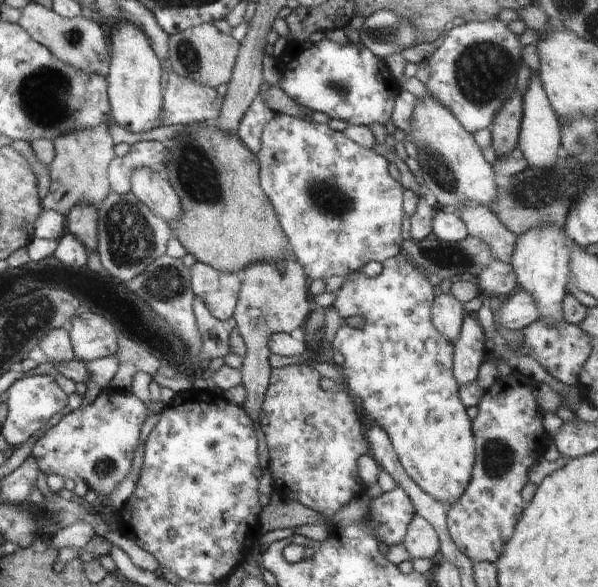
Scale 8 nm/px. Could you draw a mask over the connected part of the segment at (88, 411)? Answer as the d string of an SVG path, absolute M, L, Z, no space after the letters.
M102 390L94 401L85 403L76 410L70 411L56 425L48 428L45 435L36 441L32 455L40 471L46 475L59 475L75 481L80 479L88 489L110 499L110 495L129 474L133 458L138 447L140 429L146 420L146 405L130 392Z

